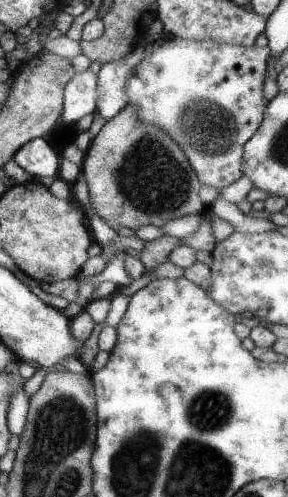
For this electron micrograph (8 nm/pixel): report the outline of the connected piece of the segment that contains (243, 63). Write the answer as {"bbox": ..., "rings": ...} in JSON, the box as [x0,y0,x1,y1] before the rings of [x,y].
{"bbox":[127,37,270,190],"rings":[[[170,37],[128,76],[127,104],[137,107],[143,122],[164,128],[181,145],[202,184],[224,190],[243,177],[243,148],[265,119],[268,103],[264,87],[270,56],[268,46],[245,48],[214,40]]]}

